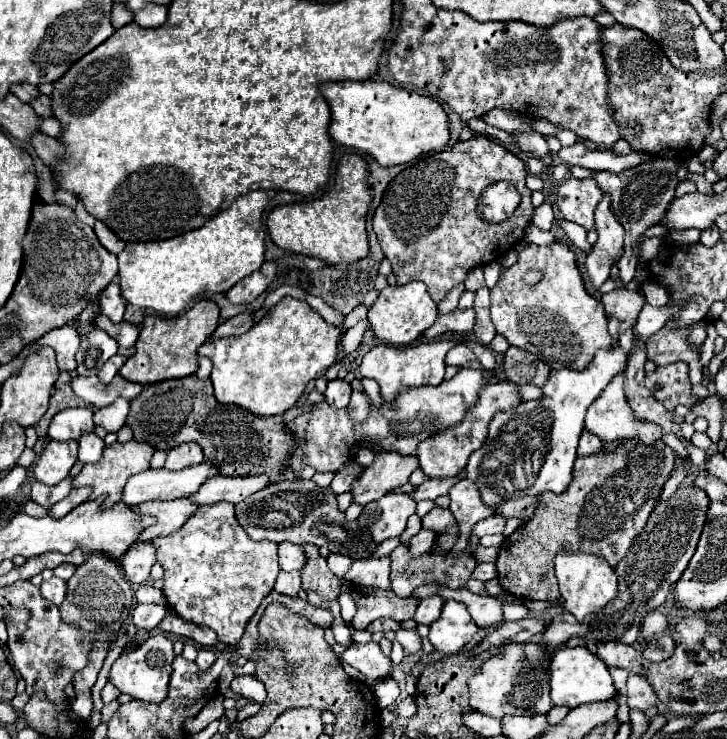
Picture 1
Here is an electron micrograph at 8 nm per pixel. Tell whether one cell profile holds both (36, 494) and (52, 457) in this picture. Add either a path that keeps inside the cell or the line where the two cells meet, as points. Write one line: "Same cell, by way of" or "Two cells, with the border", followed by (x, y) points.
Two cells, with the border (35, 480), (43, 482), (43, 484), (49, 486), (56, 486), (57, 484), (60, 484), (65, 478), (69, 477)

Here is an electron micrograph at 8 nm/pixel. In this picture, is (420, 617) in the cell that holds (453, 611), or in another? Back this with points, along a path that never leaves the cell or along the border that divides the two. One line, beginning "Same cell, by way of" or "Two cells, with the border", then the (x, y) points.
Two cells, with the border (429, 625), (435, 622), (435, 620), (439, 619), (439, 616), (441, 615), (441, 610), (444, 606), (444, 601)

